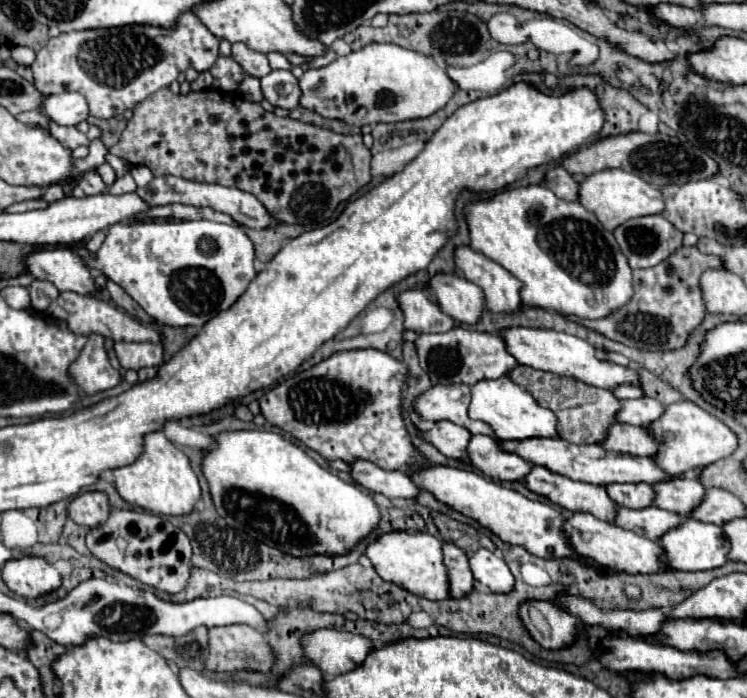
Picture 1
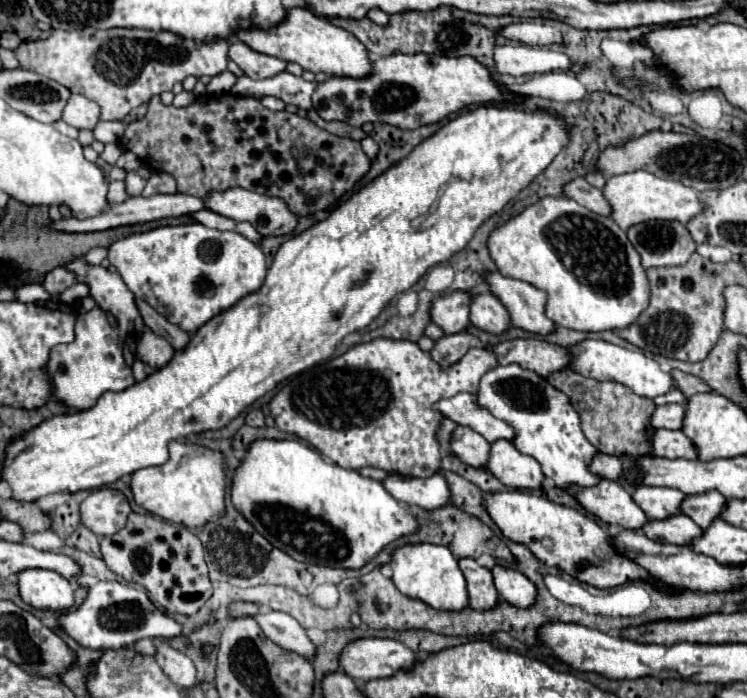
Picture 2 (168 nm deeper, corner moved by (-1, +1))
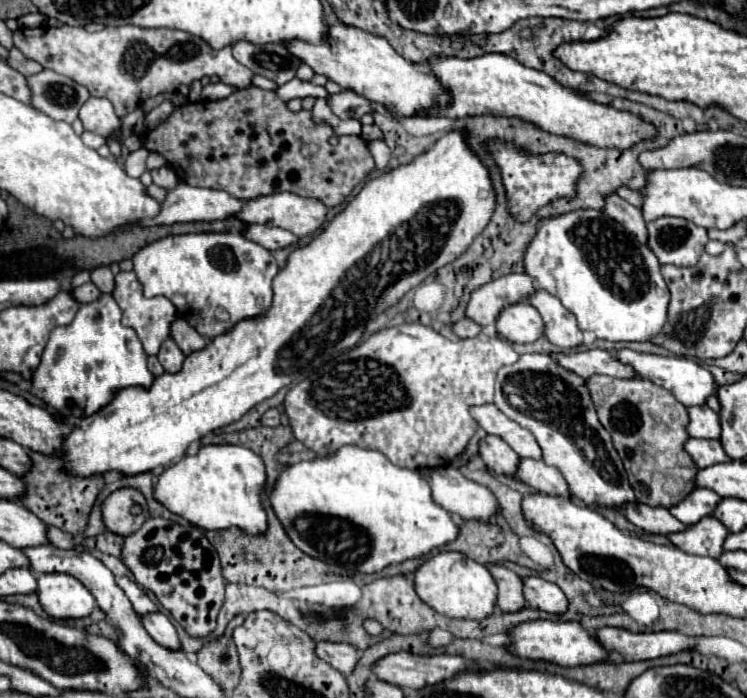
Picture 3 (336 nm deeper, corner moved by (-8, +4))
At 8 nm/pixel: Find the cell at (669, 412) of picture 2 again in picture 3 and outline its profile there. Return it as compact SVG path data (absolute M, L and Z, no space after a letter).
M687 406L689 414L689 424L687 432L693 438L719 438L721 428L719 428L719 416L707 406Z

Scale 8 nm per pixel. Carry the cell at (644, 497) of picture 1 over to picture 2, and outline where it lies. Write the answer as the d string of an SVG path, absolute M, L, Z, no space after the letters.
M640 485L632 491L632 497L646 511L650 519L668 519L680 515L682 501L688 497L686 493L670 487L646 487Z

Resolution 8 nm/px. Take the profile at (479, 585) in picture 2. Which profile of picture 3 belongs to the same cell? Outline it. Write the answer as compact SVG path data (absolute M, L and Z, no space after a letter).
M489 564L487 570L491 572L495 584L497 584L497 602L495 602L495 608L501 610L501 612L517 612L525 606L525 598L523 598L523 592L521 592L521 578L511 572L509 568L505 566L499 566L499 564Z

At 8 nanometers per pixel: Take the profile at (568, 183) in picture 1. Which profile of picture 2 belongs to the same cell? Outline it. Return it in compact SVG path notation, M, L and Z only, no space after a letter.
M576 179L576 183L568 183L568 197L598 215L604 215L604 217L612 215L612 207L608 199L604 197L604 193L592 187L586 179Z

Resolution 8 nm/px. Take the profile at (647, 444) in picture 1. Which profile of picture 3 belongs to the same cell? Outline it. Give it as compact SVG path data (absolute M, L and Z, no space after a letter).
M687 438L687 444L683 444L685 452L691 456L691 460L699 466L711 466L719 462L727 462L729 456L723 452L719 440L699 440L699 438Z

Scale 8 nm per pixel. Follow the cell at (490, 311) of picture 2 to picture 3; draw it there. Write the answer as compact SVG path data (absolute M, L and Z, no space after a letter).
M509 304L497 316L497 332L509 342L535 342L543 334L543 322L529 304Z

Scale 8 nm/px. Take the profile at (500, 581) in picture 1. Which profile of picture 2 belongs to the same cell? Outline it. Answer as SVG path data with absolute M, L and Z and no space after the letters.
M492 567L492 575L500 599L506 603L512 603L514 607L532 607L532 603L536 603L538 589L520 571L508 567Z

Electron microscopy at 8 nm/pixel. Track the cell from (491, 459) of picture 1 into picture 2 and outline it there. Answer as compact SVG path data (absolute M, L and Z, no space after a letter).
M504 439L492 443L492 455L486 467L504 485L516 489L540 489L544 481L540 463L534 457L522 455L510 441Z

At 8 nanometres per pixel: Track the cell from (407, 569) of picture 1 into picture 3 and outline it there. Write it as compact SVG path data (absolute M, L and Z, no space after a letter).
M439 552L431 556L413 572L413 582L415 592L419 592L419 598L425 604L431 604L431 608L435 608L443 616L481 620L493 614L495 610L497 586L491 574L483 564L477 564L461 552Z

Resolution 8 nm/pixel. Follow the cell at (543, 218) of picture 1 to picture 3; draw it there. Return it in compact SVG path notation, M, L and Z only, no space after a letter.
M579 208L553 218L539 218L535 236L525 248L523 256L525 274L535 280L537 288L543 288L557 296L561 304L577 318L581 330L591 330L597 338L619 340L651 340L667 320L669 290L661 276L661 264L657 256L641 244L629 230L609 218L601 210Z

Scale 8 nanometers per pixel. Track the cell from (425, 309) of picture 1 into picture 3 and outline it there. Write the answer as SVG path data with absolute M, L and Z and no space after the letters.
M527 274L501 276L473 290L465 308L465 316L477 322L479 326L495 324L495 318L503 306L521 302L531 292L535 292L535 286Z

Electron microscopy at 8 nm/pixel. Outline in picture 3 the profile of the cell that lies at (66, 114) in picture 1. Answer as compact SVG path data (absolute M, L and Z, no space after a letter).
M91 96L83 108L79 110L79 120L83 122L85 130L91 130L101 136L109 136L117 126L119 118L113 112L113 104L107 98Z

